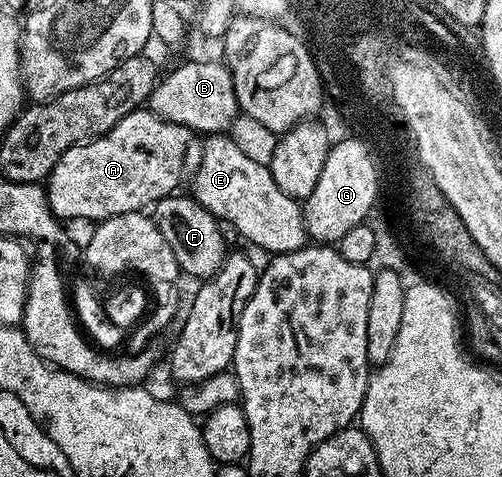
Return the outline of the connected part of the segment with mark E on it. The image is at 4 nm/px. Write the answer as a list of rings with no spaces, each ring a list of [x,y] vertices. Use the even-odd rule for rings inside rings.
[[[211,134],[204,140],[207,141],[199,152],[199,165],[189,188],[195,201],[224,225],[232,224],[249,243],[264,248],[267,254],[292,252],[304,247],[309,237],[300,201],[281,194],[281,186],[273,182],[270,167],[253,162],[234,144],[230,135]]]

